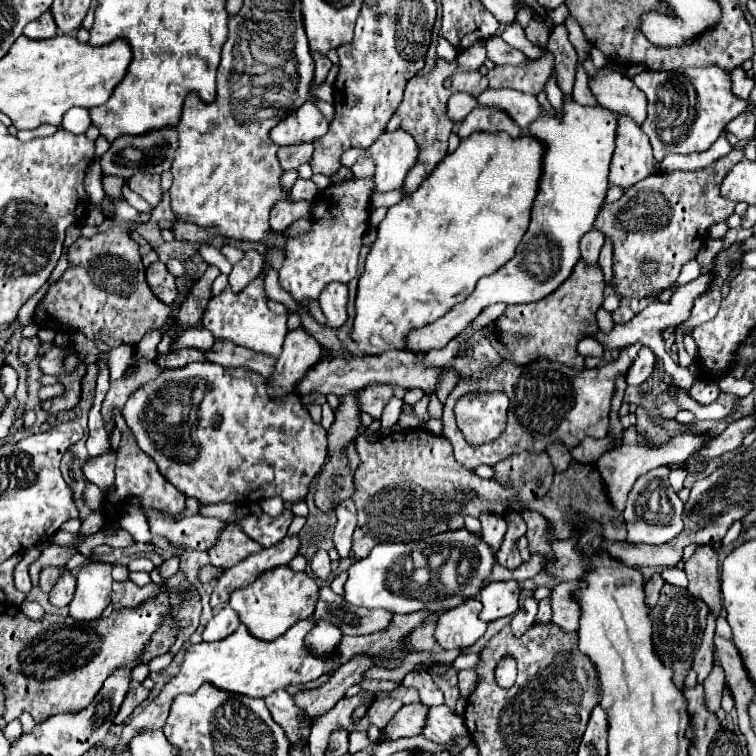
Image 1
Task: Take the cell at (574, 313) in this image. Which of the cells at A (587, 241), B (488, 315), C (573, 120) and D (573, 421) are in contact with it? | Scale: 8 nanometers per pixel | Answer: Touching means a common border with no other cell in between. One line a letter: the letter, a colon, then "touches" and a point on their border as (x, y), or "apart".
A: touches (587, 262)
B: touches (501, 314)
C: touches (547, 294)
D: touches (565, 364)

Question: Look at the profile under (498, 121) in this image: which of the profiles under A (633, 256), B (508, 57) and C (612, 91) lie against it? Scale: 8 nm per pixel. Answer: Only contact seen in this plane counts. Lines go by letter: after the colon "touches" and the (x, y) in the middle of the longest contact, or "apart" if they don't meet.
A: apart
B: apart
C: apart

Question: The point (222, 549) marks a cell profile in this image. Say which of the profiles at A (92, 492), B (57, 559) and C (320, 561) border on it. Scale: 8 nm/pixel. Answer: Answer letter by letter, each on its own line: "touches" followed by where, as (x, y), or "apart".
A: apart
B: apart
C: apart

